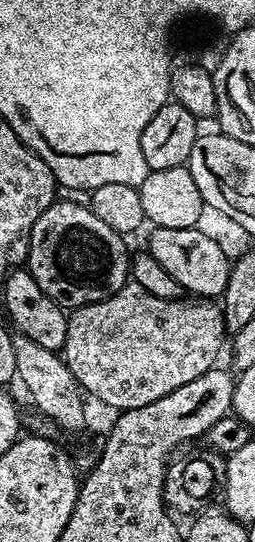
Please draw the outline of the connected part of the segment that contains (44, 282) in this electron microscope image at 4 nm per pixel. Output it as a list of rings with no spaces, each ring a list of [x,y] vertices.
[[[57,200],[43,214],[31,230],[29,239],[29,259],[27,271],[39,282],[39,290],[47,294],[55,303],[70,309],[82,308],[84,304],[94,304],[114,296],[130,279],[129,252],[125,249],[126,237],[120,236],[111,226],[105,225],[100,218],[95,218],[91,209],[75,202]]]

